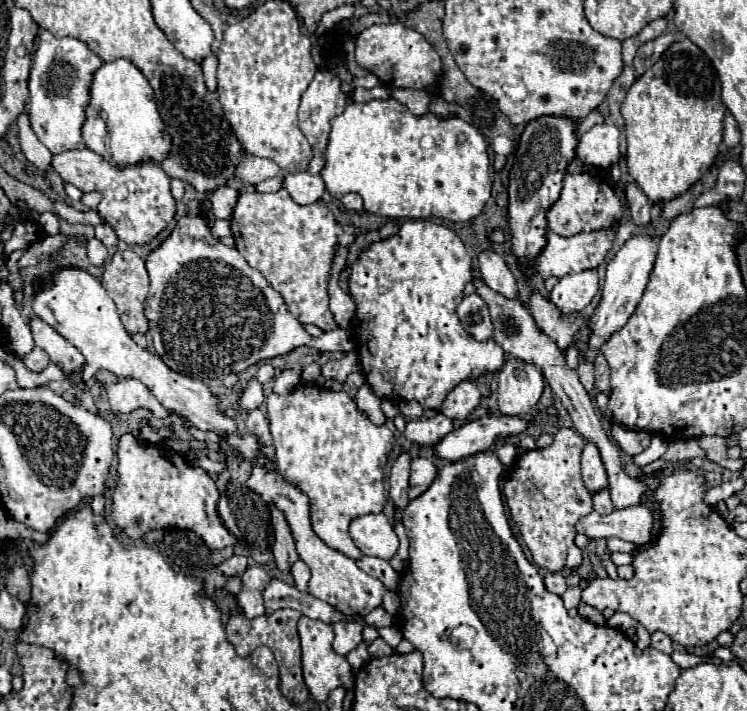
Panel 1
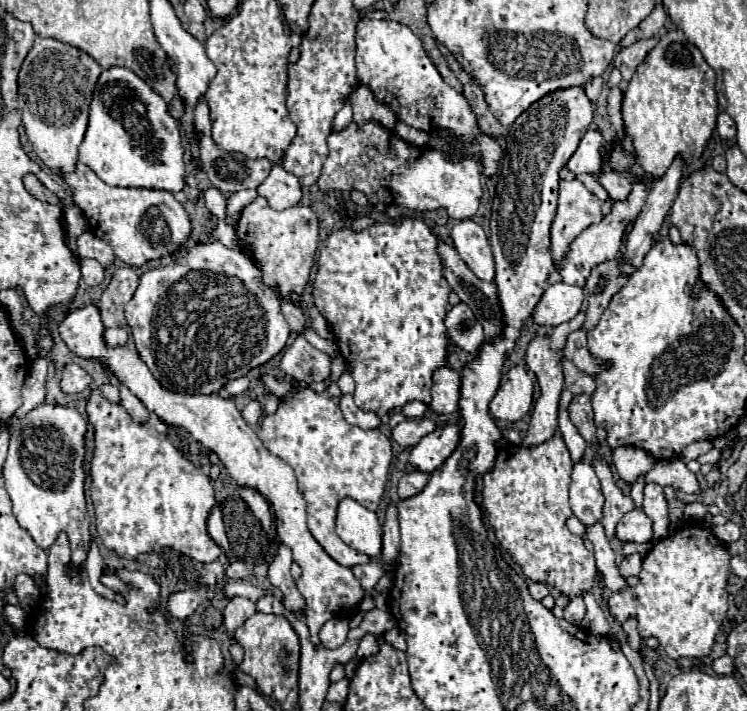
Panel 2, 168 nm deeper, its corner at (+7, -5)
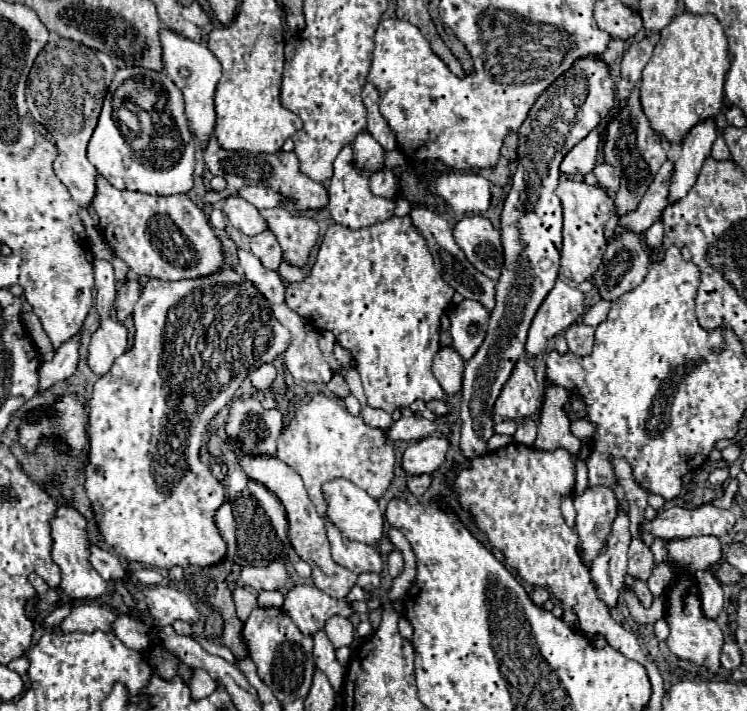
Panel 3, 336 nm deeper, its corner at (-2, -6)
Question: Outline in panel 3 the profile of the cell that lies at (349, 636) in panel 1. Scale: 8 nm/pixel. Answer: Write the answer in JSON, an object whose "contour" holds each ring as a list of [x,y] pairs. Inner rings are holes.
{"contour":[[[331,616],[327,620],[327,624],[324,626],[329,640],[335,648],[341,648],[341,646],[351,646],[354,640],[355,628],[353,624],[343,618],[343,616]]]}

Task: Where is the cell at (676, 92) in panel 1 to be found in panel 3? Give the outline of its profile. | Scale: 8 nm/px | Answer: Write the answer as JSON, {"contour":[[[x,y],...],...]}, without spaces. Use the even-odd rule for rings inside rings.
{"contour":[[[685,12],[681,16],[675,16],[673,22],[661,30],[661,38],[655,44],[653,58],[647,62],[641,84],[639,84],[643,112],[651,128],[661,136],[661,140],[669,144],[681,144],[693,126],[709,118],[715,118],[719,114],[721,104],[723,104],[723,86],[725,86],[725,76],[729,72],[729,66],[731,64],[729,64],[729,54],[727,54],[727,38],[715,16],[709,16],[709,14],[693,16]]]}

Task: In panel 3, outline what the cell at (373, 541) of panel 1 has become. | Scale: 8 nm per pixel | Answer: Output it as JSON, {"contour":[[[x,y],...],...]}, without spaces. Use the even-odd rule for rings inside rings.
{"contour":[[[333,480],[333,482],[325,482],[323,484],[323,492],[327,496],[329,508],[327,508],[327,516],[331,518],[331,522],[341,530],[341,534],[349,540],[355,542],[363,542],[369,546],[377,546],[383,538],[383,514],[377,506],[377,500],[373,500],[363,488],[351,484],[349,480]]]}

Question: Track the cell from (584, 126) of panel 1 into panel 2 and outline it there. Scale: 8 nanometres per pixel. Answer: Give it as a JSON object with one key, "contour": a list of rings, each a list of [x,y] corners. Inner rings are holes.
{"contour":[[[592,77],[588,83],[586,83],[586,93],[590,95],[592,103],[598,101],[598,95],[602,91],[602,83],[604,83],[604,77]]]}

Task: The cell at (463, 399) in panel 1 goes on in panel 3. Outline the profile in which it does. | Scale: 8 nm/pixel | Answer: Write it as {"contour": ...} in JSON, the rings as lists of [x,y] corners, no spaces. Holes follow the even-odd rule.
{"contour":[[[441,348],[437,352],[433,362],[433,374],[449,398],[461,392],[463,368],[465,368],[465,362],[453,348]]]}

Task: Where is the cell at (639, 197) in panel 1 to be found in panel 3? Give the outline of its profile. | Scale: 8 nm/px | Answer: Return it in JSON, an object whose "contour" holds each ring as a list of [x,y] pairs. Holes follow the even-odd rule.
{"contour":[[[603,162],[603,164],[597,164],[593,174],[597,176],[597,182],[607,188],[607,190],[619,190],[619,178],[615,176],[615,170],[611,168],[611,164]]]}

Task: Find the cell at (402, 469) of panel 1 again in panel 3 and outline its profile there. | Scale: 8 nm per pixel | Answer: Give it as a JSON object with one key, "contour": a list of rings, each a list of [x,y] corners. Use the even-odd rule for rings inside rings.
{"contour":[[[397,548],[389,554],[389,558],[387,558],[387,568],[389,568],[389,574],[391,574],[393,578],[397,578],[397,576],[403,572],[403,554],[401,554]]]}

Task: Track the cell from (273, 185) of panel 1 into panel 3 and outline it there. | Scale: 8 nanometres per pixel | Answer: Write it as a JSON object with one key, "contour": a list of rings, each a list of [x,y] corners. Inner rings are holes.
{"contour":[[[233,194],[225,200],[223,214],[245,236],[255,236],[267,228],[267,222],[261,218],[259,210],[247,200],[243,200],[239,194]]]}

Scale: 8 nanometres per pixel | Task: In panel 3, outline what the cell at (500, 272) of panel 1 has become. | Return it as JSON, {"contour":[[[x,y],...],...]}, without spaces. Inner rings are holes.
{"contour":[[[467,216],[453,228],[453,236],[467,260],[491,280],[497,280],[503,268],[503,248],[499,230],[483,216]]]}

